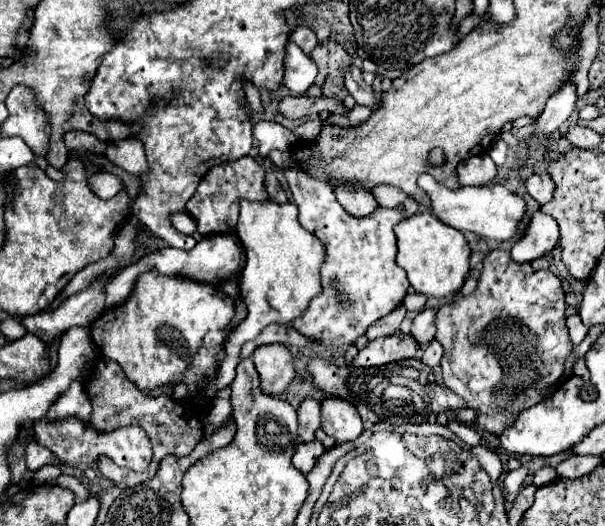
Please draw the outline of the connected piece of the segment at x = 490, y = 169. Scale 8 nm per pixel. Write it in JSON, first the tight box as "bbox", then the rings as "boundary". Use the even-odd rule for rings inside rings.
{"bbox":[456,155,498,187],"boundary":[[[476,155],[476,157],[468,157],[466,161],[460,161],[456,167],[456,173],[458,173],[460,187],[488,185],[498,175],[498,167],[488,155]]]}

